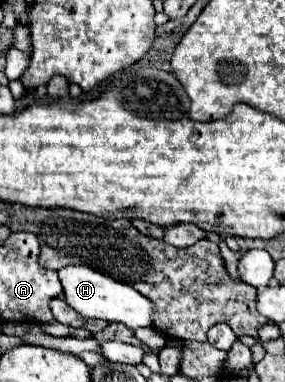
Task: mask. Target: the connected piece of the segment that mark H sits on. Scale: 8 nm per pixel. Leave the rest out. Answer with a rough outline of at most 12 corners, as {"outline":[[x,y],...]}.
{"outline":[[89,266],[59,270],[83,318],[153,324],[153,304]]}

